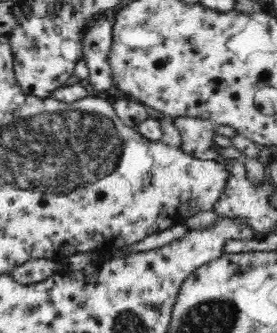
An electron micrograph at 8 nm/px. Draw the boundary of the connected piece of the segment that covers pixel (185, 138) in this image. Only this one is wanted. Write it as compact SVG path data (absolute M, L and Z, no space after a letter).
M178 117L172 119L173 125L180 130L182 147L186 154L200 160L221 161L214 145L214 125L212 121L198 117Z

